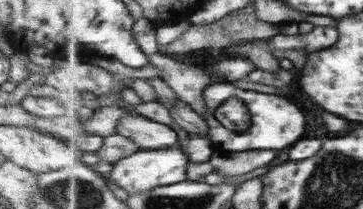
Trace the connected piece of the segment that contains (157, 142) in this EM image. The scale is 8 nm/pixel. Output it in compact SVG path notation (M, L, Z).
M128 116L122 119L118 133L132 138L144 150L169 148L178 141L176 129L143 116Z

